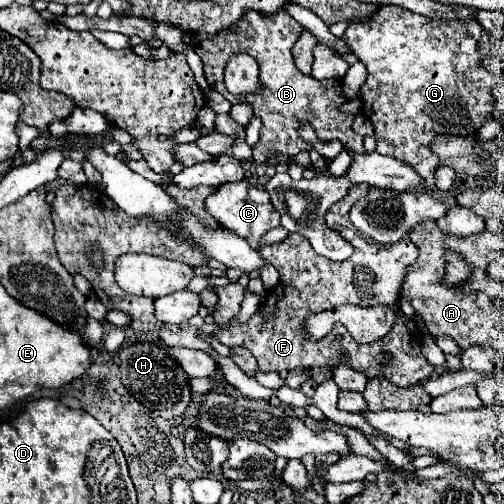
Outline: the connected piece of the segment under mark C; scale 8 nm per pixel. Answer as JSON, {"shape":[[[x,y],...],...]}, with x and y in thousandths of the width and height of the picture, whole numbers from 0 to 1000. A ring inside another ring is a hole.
{"shape":[[[488,357],[480,361],[464,361],[464,365],[440,365],[425,385],[417,385],[409,393],[409,417],[433,433],[433,440],[456,456],[468,460],[472,468],[488,472],[492,484],[500,484],[504,492],[516,484],[516,472],[540,456],[556,448],[556,429],[548,421],[548,413],[536,401],[536,385],[528,377],[516,377],[500,365],[492,365]]]}

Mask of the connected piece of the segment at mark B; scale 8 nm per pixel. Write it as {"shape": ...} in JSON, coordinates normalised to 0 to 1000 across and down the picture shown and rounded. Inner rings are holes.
{"shape":[[[492,20],[452,63],[437,63],[413,79],[401,79],[393,87],[389,107],[401,115],[405,147],[413,167],[433,179],[452,202],[496,202],[504,210],[504,226],[520,234],[520,258],[512,290],[500,294],[504,302],[504,325],[520,325],[528,317],[528,306],[563,302],[563,306],[591,306],[595,298],[615,298],[615,286],[603,282],[591,266],[591,242],[611,238],[623,254],[631,274],[643,278],[675,278],[683,290],[698,294],[702,302],[722,302],[718,270],[706,270],[698,262],[702,226],[679,226],[671,218],[675,206],[687,198],[679,194],[679,167],[675,159],[627,159],[623,151],[599,147],[579,119],[575,95],[591,79],[599,63],[599,52],[571,32],[567,20],[552,20],[548,28],[520,28],[508,20]],[[488,103],[516,127],[516,179],[508,187],[456,187],[444,171],[444,135],[456,119],[456,111]]]}

